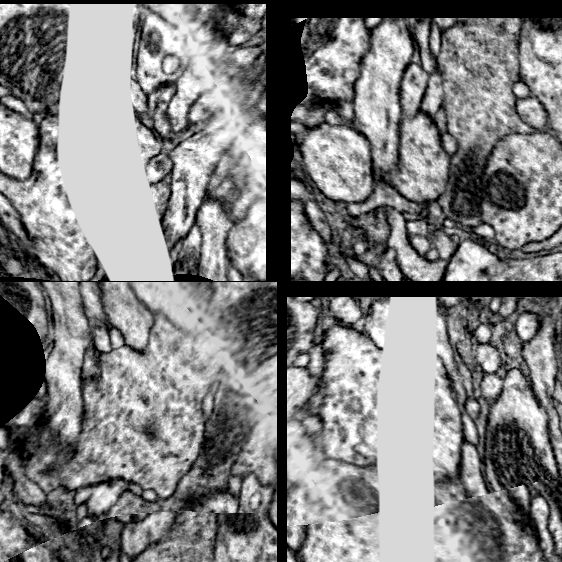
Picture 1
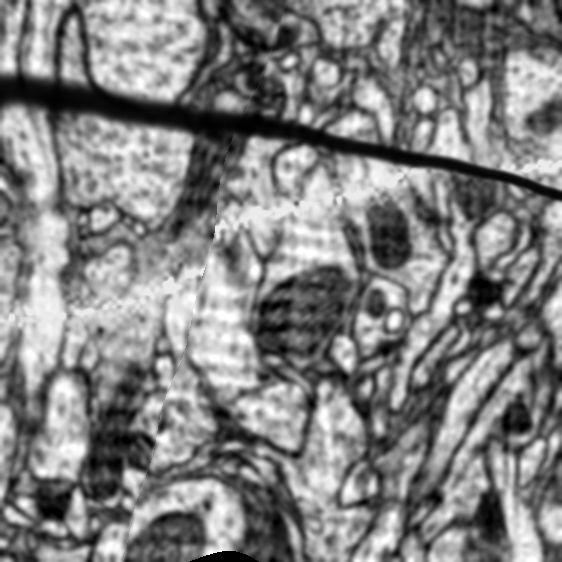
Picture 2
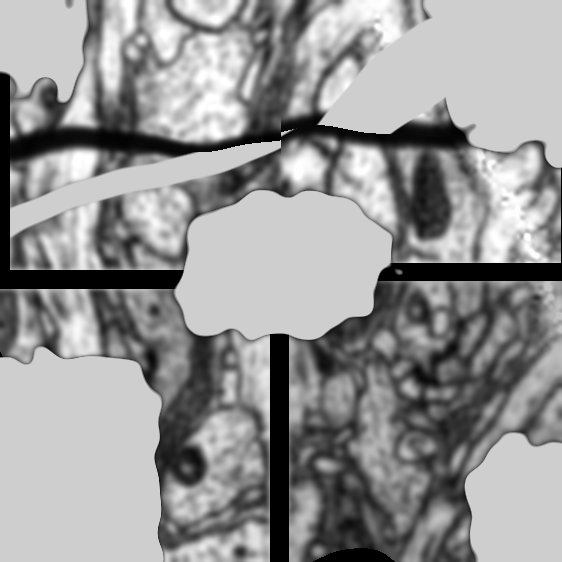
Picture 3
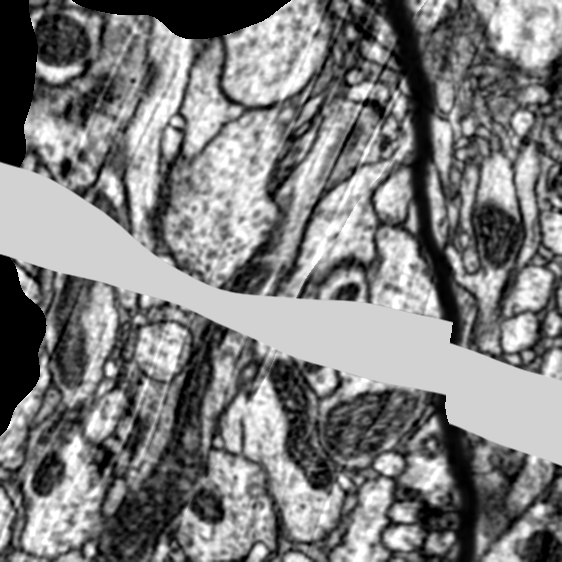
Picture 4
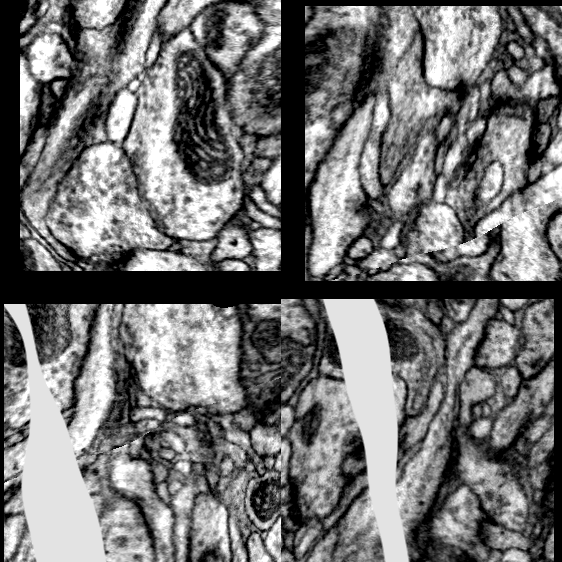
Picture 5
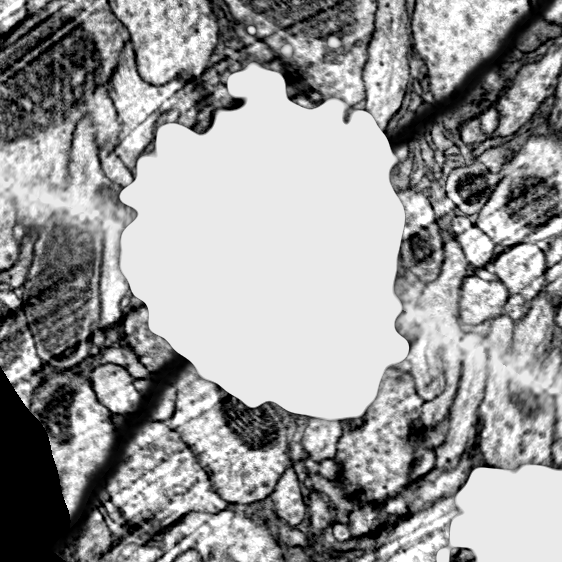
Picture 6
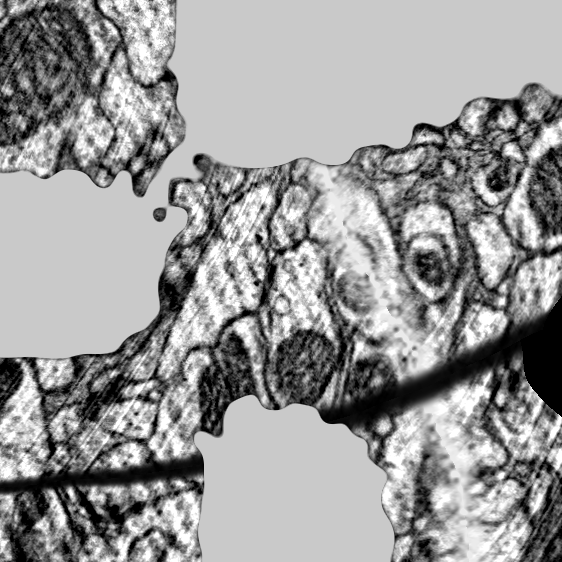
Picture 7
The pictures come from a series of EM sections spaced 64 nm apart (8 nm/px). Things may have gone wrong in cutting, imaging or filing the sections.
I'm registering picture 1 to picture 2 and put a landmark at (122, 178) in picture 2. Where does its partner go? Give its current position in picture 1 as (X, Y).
(136, 455)

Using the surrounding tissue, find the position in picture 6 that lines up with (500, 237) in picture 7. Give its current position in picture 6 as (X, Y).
(477, 237)

